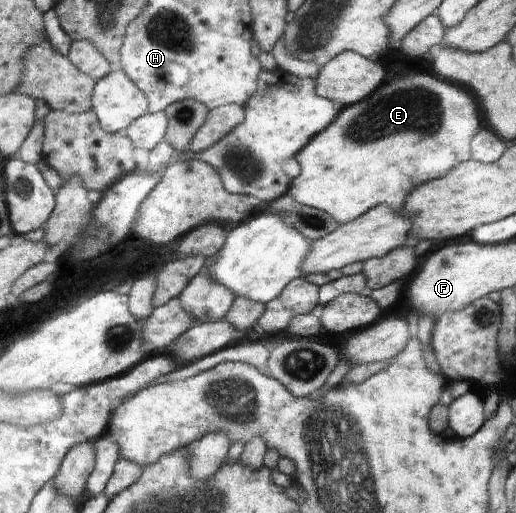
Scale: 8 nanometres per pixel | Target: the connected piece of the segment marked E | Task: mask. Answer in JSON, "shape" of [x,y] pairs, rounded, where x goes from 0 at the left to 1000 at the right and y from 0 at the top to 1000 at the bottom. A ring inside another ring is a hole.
{"shape":[[[802,144],[775,164],[750,160],[733,168],[717,191],[674,205],[636,250],[616,259],[593,292],[578,298],[581,339],[562,363],[562,380],[581,398],[597,398],[641,417],[655,433],[676,435],[713,415],[733,400],[752,400],[756,409],[773,413],[793,378],[816,359],[855,349],[878,335],[895,312],[911,308],[911,269],[930,253],[930,234],[915,191],[884,168],[857,164],[841,148]]]}

